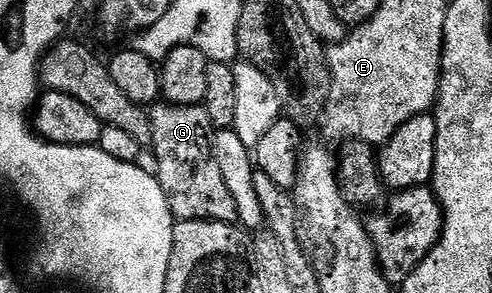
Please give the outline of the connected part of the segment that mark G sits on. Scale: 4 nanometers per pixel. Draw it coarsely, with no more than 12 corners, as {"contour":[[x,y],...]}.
{"contour":[[202,105],[150,106],[154,176],[176,222],[230,221]]}

